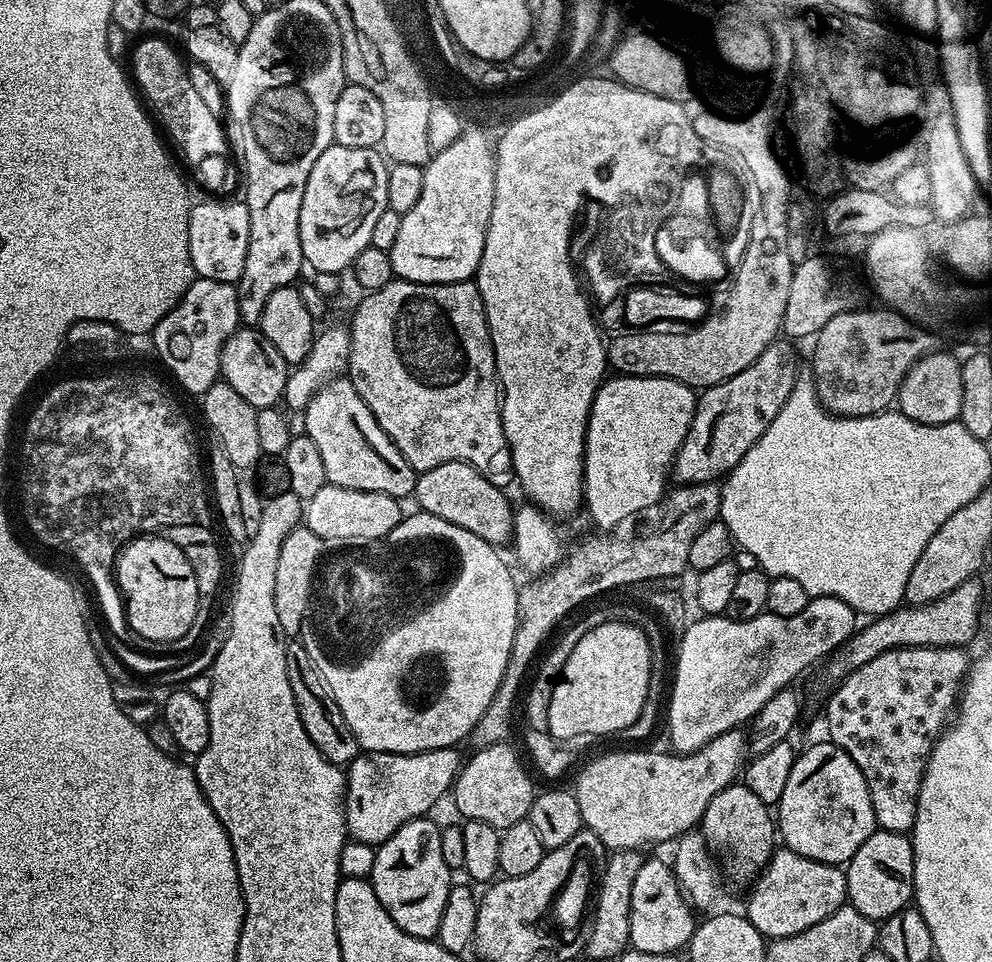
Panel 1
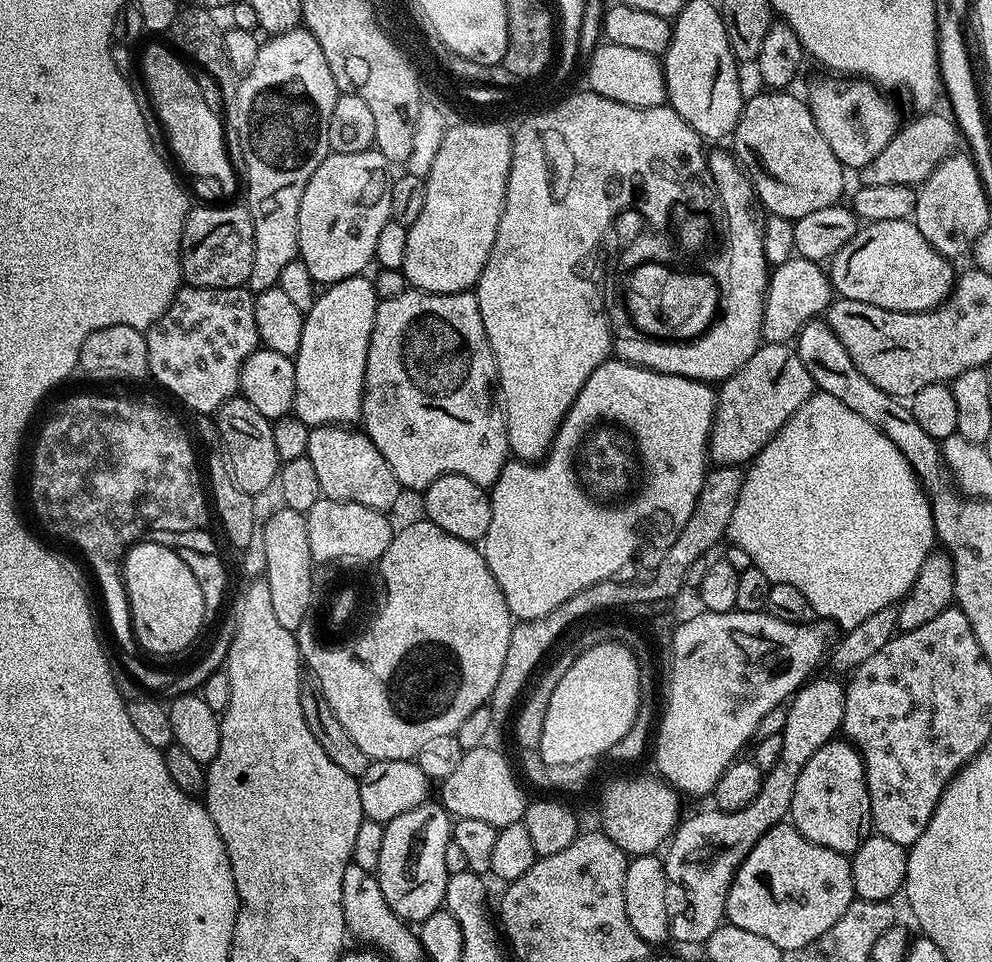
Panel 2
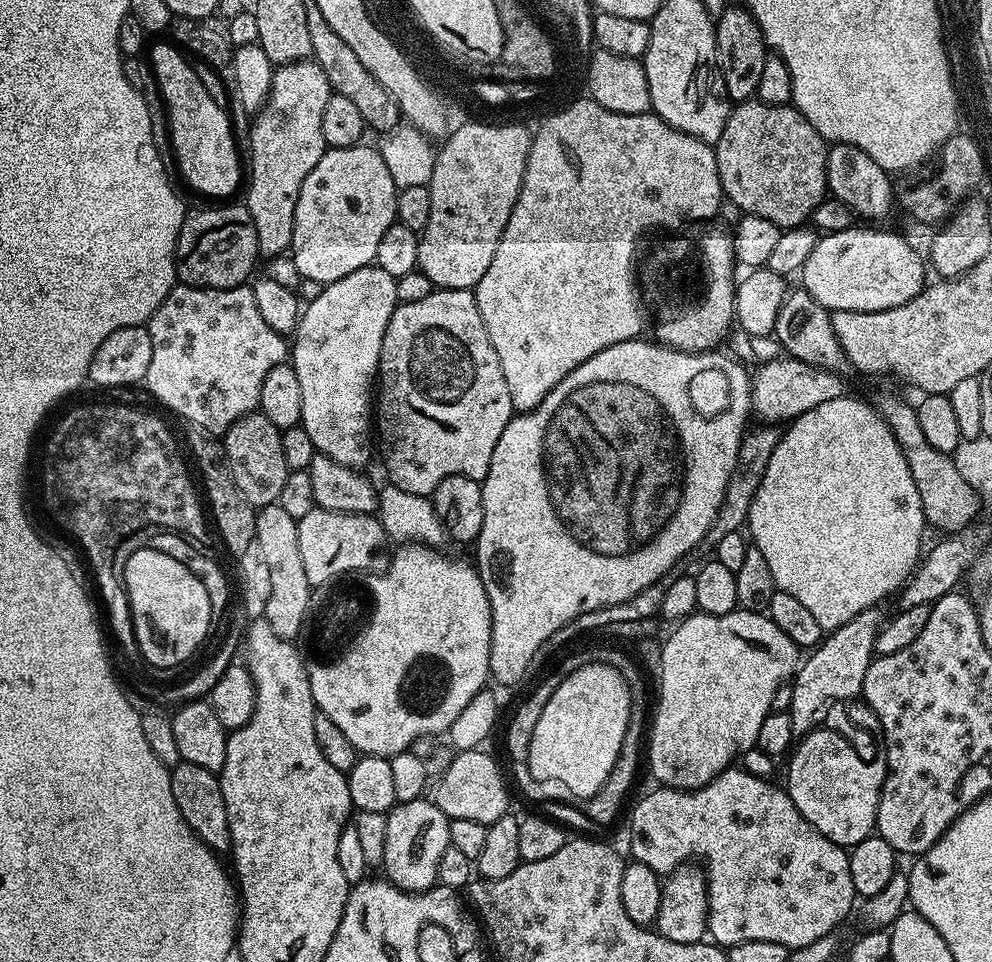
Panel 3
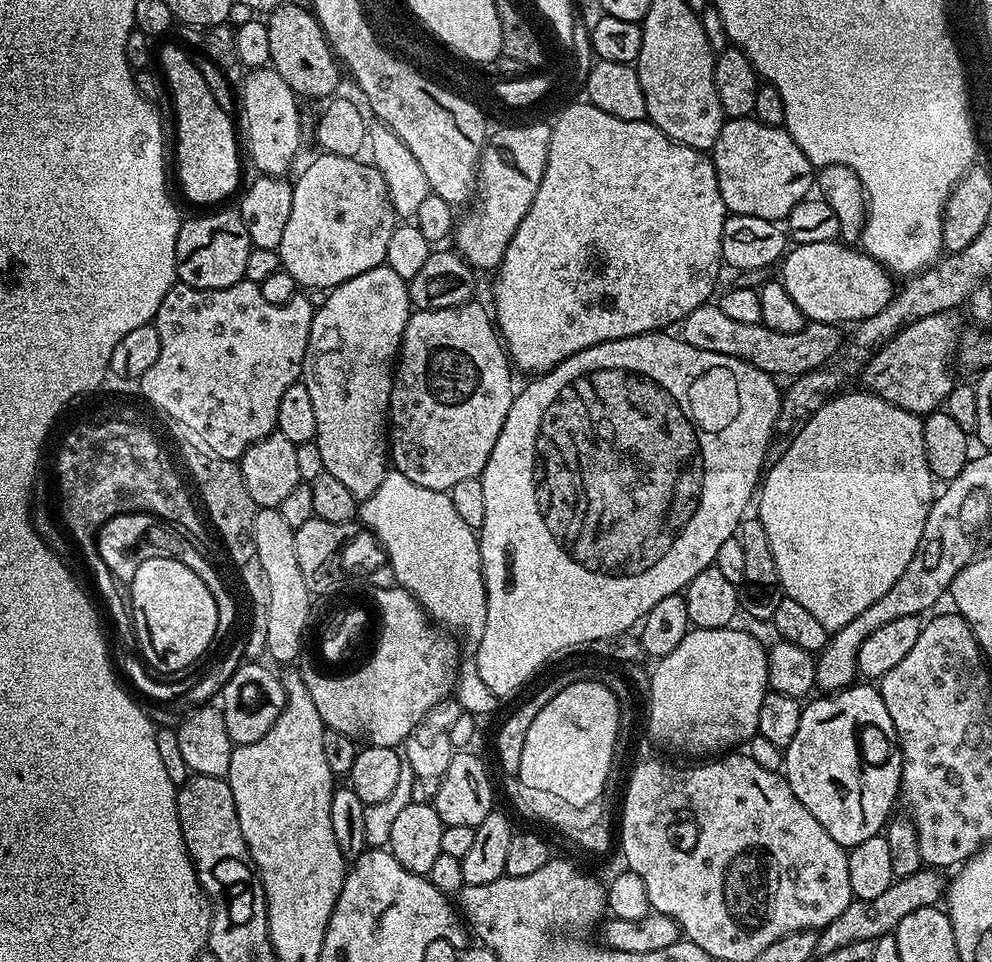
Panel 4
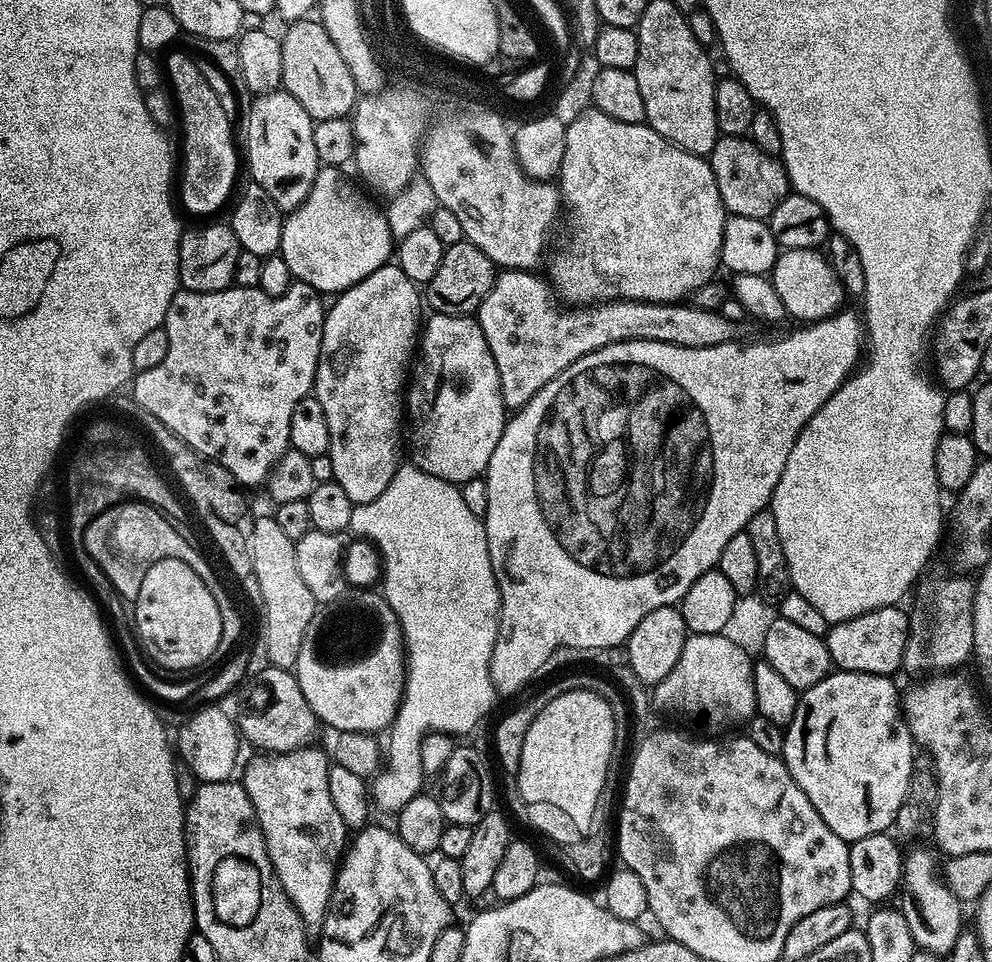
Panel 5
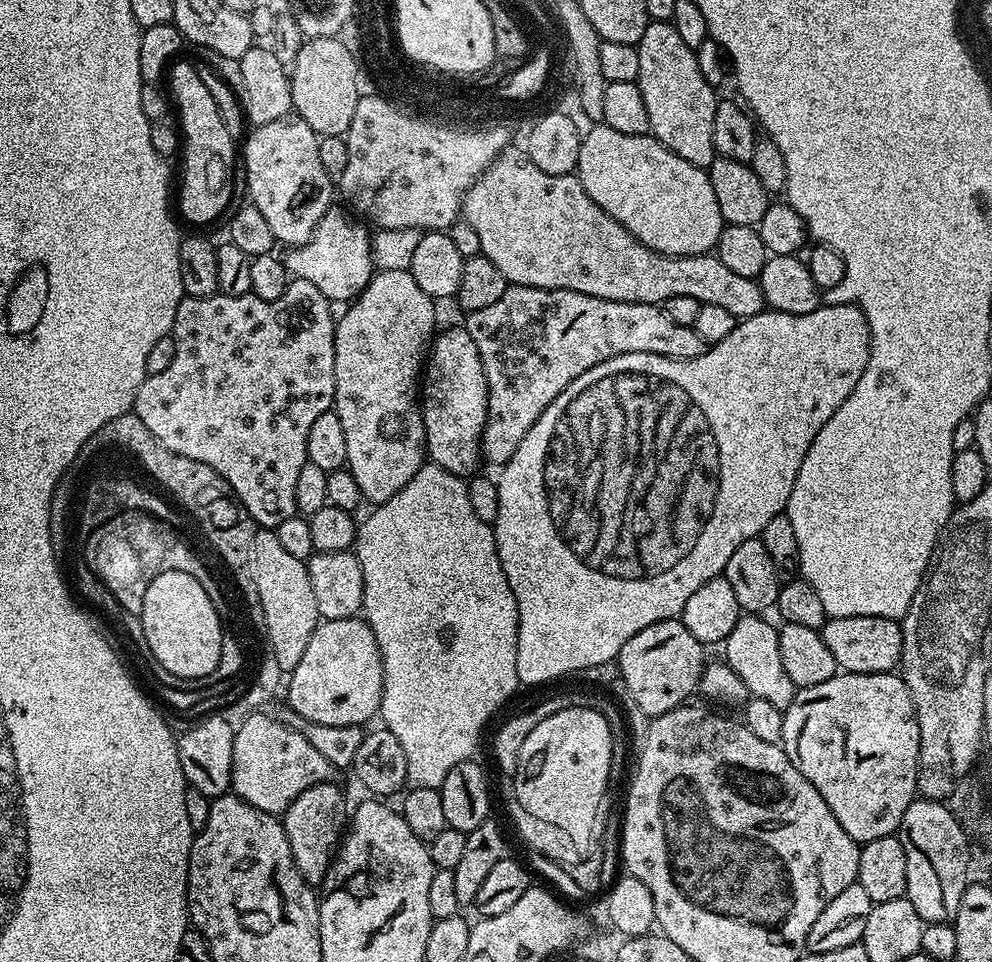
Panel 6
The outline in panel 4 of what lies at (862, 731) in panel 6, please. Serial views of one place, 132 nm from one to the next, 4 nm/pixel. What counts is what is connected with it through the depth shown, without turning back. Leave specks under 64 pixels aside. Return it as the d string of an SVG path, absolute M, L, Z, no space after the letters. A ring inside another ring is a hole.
M856 682L838 692L820 694L817 700L809 699L800 709L794 742L784 749L782 775L790 790L818 818L822 830L846 850L883 833L900 795L902 754L894 722L890 722L879 687L868 684ZM859 728L869 728L884 749L866 753L863 760L856 737Z

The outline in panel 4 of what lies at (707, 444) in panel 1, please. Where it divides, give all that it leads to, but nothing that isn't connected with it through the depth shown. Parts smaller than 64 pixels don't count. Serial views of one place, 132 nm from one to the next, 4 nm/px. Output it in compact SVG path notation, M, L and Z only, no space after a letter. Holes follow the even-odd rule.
M939 312L907 324L872 353L860 371L859 383L878 398L923 418L937 411L950 394L954 383L952 360L954 364L961 335L960 320L952 312Z

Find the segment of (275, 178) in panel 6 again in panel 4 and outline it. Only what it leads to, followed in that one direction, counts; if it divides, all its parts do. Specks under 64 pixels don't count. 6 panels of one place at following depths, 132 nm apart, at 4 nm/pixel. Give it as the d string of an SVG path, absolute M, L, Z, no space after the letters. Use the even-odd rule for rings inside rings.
M271 66L253 68L238 88L238 132L246 156L252 159L257 173L277 178L287 177L288 167L296 160L300 148L300 108L292 87Z

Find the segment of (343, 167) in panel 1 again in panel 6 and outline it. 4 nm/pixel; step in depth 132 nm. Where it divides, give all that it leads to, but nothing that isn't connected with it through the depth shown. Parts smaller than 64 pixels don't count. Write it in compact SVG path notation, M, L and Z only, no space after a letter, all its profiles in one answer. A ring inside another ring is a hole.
M329 208L318 226L314 226L314 234L310 234L304 244L289 247L282 259L295 279L305 279L311 285L318 286L328 301L351 302L372 281L374 275L372 236L359 219L353 218L347 211L339 212L338 208Z

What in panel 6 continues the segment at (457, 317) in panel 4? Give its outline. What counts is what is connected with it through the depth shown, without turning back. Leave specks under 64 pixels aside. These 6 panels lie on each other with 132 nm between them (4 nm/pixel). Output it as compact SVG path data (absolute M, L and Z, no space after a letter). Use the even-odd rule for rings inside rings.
M467 327L448 328L443 332L444 329L433 339L422 372L426 456L442 470L468 478L482 464L480 438L488 417L486 374L482 370L482 358L478 358L478 346L474 346Z

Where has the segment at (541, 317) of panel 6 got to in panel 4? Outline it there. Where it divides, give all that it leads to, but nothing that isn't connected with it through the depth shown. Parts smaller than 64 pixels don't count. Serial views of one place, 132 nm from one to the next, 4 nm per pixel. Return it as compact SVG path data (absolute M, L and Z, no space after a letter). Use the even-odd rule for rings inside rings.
M716 302L698 306L698 310L691 312L682 321L683 328L682 338L690 346L744 360L774 378L781 378L780 376L795 378L804 376L807 372L814 372L833 359L842 348L841 329L837 325L808 322L802 330L782 334L782 330L770 330L762 322L751 324L729 318L727 314L722 314L719 303Z

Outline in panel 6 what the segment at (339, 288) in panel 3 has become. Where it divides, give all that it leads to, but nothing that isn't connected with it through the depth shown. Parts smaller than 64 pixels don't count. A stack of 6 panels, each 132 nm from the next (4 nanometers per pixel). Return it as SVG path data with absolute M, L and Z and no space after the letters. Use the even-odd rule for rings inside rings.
M402 270L377 271L373 275L372 281L362 289L359 296L345 307L348 309L345 310L344 317L339 317L336 325L336 341L334 342L334 410L338 414L338 422L342 422L342 434L346 434L347 470L350 474L354 474L354 482L358 482L358 490L361 497L367 503L369 500L369 505L372 506L384 504L390 498L394 498L394 494L398 494L410 482L426 460L424 413L418 389L422 384L422 369L425 367L430 345L438 332L435 307L437 308L437 305L432 297L425 294L422 286L418 286L418 282L414 282L411 272L403 272Z

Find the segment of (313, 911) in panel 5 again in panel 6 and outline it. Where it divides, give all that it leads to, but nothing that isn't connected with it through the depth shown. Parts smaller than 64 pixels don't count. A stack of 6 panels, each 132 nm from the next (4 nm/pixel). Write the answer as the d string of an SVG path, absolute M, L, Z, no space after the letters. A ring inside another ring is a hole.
M327 782L308 785L282 813L284 833L290 842L294 862L306 878L306 882L313 886L323 885L324 876L328 873L328 867L333 862L334 853L346 828L344 796L333 784Z

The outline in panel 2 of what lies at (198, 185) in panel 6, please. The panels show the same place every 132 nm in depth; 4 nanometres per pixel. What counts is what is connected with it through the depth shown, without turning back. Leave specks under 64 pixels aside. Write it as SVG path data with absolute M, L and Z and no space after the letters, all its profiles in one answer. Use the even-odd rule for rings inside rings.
M167 43L146 44L143 45L144 53L138 56L138 72L144 75L144 88L156 111L153 112L155 119L160 121L163 139L168 139L177 162L190 175L213 180L224 192L234 191L236 172L232 169L232 160L224 145L224 128L219 120L221 117L210 110L210 106L206 106L206 98L202 98L202 90L198 90L195 71Z

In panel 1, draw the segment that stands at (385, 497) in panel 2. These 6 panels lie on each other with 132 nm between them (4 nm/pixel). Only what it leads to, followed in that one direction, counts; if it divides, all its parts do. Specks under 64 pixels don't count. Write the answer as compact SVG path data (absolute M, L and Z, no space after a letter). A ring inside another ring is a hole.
M337 378L322 385L305 406L302 419L303 435L318 446L328 483L346 490L370 490L374 494L390 494L397 498L411 497L415 493L418 473L406 458L402 458L402 450L394 446L386 430L378 426L374 414L370 414L370 406L362 402L351 380Z

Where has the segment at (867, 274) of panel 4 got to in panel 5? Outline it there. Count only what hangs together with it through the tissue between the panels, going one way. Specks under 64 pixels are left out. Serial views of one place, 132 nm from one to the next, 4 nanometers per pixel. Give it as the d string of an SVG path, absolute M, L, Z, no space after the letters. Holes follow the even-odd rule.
M786 248L779 253L770 273L774 290L782 298L782 306L796 322L815 322L835 316L845 307L846 285L836 272L820 257L814 248Z

